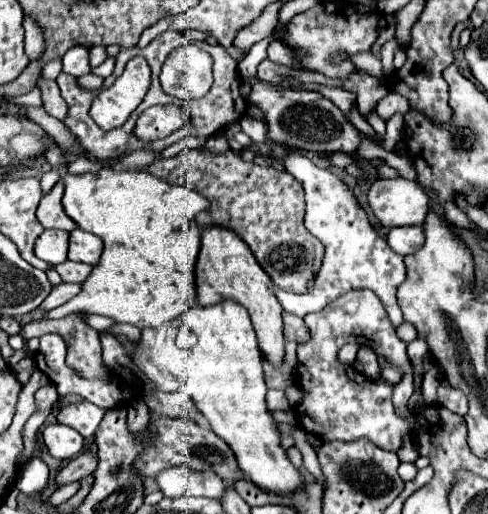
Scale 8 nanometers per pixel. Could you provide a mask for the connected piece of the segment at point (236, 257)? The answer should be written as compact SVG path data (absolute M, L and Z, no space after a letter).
M220 225L200 227L202 243L196 263L196 293L202 307L214 305L222 299L234 299L244 305L250 313L260 351L266 353L272 365L280 365L284 359L284 337L282 337L282 307L274 295L274 283L258 265L250 247L232 231Z

